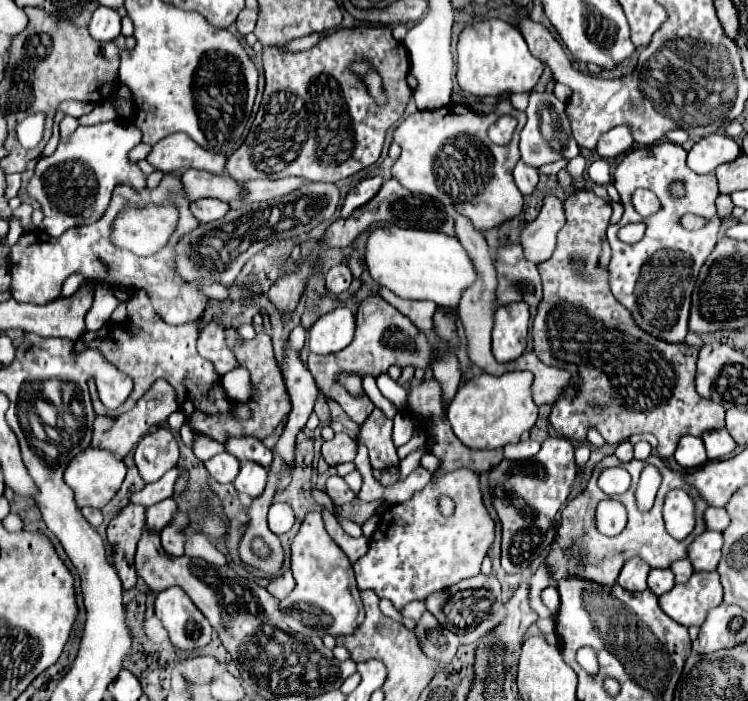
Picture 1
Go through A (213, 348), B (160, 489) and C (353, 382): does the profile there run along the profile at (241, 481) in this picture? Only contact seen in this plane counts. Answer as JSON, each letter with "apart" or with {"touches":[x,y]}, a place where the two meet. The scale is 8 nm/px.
{"A":"apart","B":"apart","C":"apart"}

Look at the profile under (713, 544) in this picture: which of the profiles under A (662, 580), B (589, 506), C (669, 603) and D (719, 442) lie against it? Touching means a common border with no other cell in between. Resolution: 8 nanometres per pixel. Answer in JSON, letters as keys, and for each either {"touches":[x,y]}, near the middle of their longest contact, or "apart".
{"A":"apart","B":{"touches":[693,540]},"C":{"touches":[705,570]},"D":"apart"}

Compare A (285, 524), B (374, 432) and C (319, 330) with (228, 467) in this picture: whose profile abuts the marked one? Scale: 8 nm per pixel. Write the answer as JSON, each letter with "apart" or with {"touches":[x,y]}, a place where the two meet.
{"A":"apart","B":"apart","C":"apart"}

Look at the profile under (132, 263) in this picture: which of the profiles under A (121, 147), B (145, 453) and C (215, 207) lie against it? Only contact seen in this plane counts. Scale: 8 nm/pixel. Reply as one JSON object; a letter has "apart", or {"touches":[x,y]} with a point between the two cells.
{"A":{"touches":[75,226]},"B":"apart","C":{"touches":[193,214]}}

